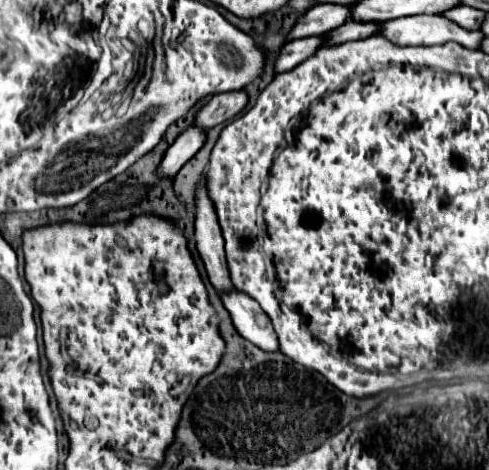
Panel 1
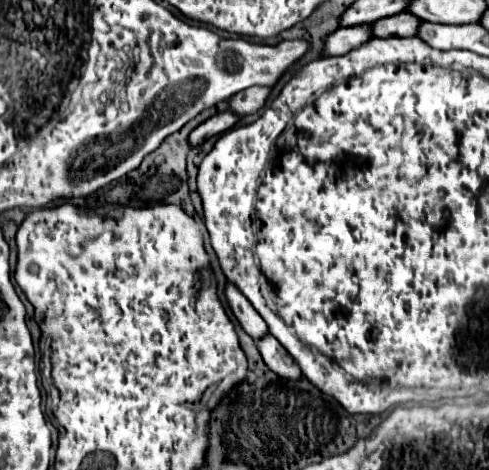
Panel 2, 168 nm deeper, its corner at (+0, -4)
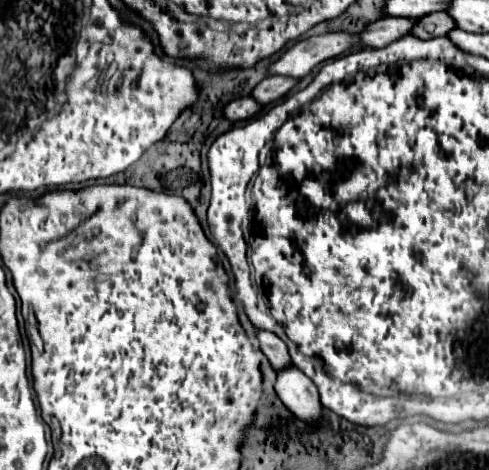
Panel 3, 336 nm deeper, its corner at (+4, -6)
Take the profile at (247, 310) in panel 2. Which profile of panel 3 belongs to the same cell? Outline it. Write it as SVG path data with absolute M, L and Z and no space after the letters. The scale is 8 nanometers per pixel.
M256 327L256 339L258 339L260 351L268 357L270 365L276 371L290 363L290 355L288 355L288 349L286 349L284 341L280 341L272 331L264 331L264 329Z

